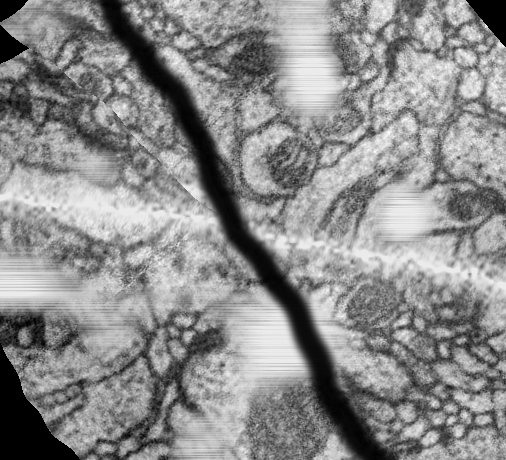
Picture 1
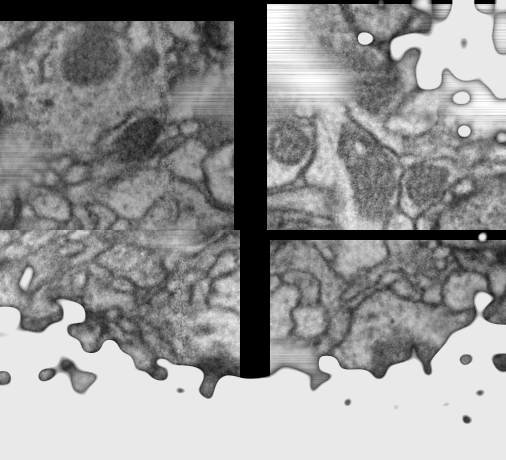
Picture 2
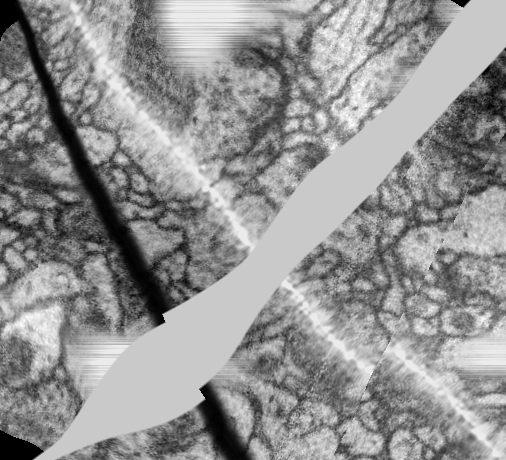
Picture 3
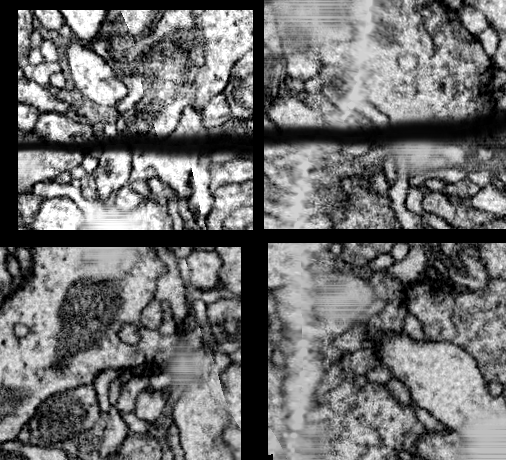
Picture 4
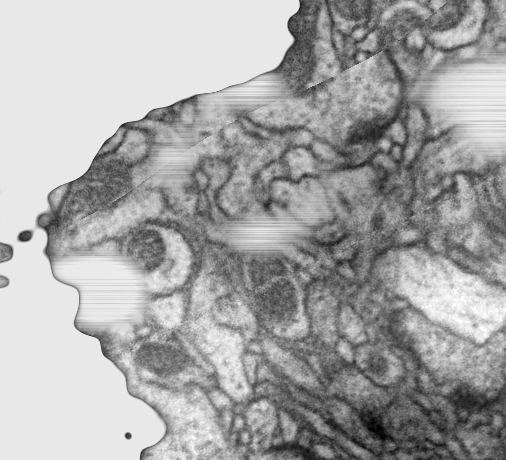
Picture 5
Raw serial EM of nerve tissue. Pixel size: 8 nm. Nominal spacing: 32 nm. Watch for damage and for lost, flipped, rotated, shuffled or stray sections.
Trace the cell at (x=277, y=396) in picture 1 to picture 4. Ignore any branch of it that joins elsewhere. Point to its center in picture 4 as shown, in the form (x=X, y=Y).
(x=80, y=287)

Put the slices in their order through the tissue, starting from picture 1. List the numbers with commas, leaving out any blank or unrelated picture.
1, 5, 3, 2, 4

